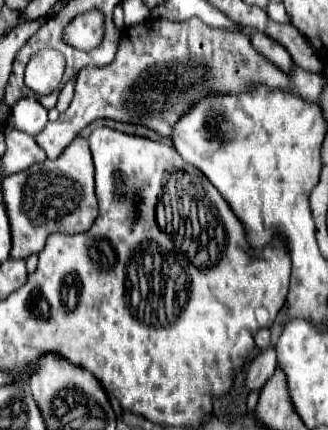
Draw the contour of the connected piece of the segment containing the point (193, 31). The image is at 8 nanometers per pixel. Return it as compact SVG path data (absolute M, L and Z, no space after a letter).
M149 18L123 30L119 52L111 64L79 72L71 106L57 118L57 122L49 122L35 140L45 148L47 158L55 160L79 136L79 132L97 118L147 126L169 138L173 134L173 124L177 124L177 120L191 110L201 96L205 98L219 92L241 94L243 90L251 92L255 84L271 90L291 90L289 76L257 52L249 36L211 28L199 18L185 22Z

